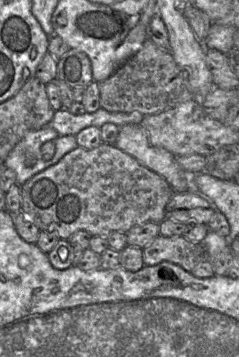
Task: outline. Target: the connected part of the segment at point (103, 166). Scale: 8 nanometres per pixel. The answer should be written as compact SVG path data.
M102 143L92 149L78 146L59 162L21 185L21 213L41 231L56 233L61 240L68 240L80 230L87 231L92 236L107 237L112 232L126 233L132 227L146 222L162 222L166 218L166 206L174 193L163 177L115 145Z

